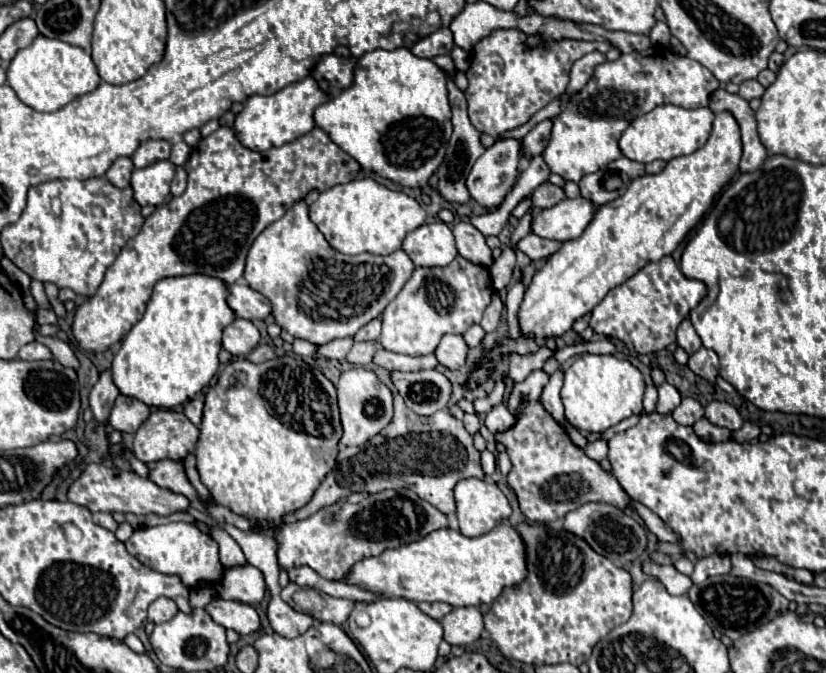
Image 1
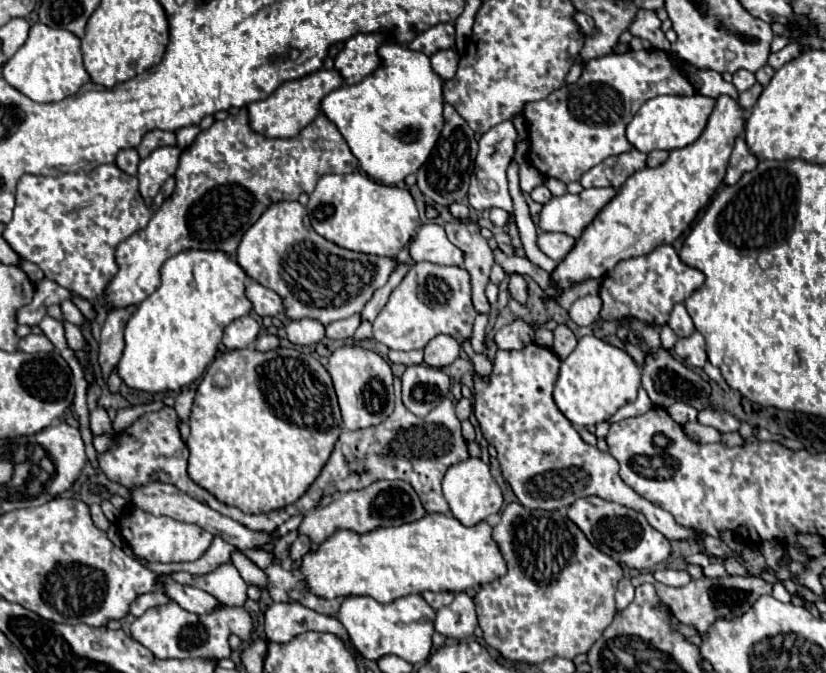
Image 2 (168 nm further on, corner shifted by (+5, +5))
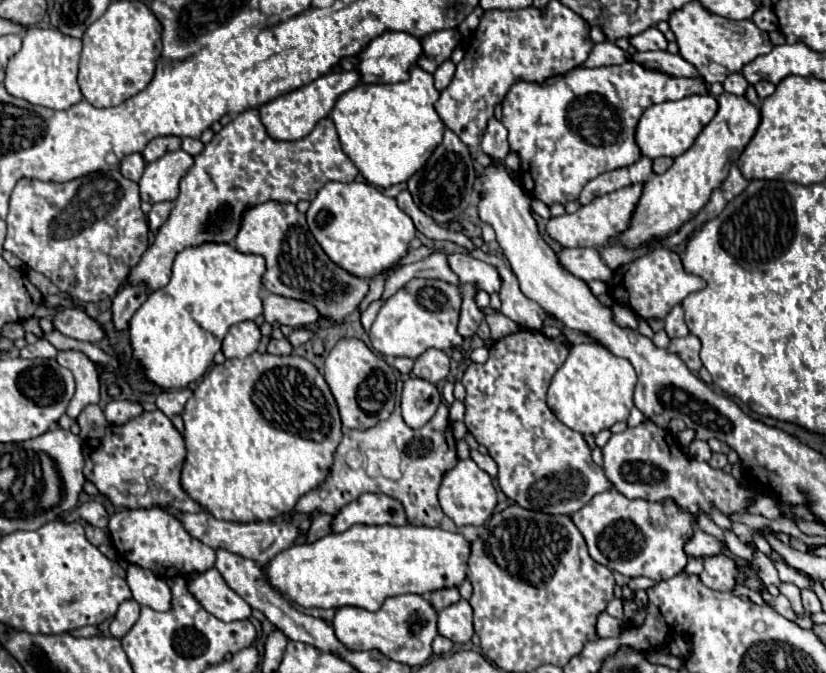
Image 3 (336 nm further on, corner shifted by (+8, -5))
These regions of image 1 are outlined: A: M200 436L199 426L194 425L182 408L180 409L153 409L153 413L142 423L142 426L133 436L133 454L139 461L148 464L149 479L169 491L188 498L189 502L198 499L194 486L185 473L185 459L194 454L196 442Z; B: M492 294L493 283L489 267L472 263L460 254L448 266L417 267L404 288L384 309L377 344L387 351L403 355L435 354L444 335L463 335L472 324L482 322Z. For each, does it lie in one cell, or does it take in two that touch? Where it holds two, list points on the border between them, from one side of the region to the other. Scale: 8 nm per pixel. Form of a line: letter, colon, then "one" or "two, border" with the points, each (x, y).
A: two, border (147, 463), (170, 458), (183, 464)
B: one

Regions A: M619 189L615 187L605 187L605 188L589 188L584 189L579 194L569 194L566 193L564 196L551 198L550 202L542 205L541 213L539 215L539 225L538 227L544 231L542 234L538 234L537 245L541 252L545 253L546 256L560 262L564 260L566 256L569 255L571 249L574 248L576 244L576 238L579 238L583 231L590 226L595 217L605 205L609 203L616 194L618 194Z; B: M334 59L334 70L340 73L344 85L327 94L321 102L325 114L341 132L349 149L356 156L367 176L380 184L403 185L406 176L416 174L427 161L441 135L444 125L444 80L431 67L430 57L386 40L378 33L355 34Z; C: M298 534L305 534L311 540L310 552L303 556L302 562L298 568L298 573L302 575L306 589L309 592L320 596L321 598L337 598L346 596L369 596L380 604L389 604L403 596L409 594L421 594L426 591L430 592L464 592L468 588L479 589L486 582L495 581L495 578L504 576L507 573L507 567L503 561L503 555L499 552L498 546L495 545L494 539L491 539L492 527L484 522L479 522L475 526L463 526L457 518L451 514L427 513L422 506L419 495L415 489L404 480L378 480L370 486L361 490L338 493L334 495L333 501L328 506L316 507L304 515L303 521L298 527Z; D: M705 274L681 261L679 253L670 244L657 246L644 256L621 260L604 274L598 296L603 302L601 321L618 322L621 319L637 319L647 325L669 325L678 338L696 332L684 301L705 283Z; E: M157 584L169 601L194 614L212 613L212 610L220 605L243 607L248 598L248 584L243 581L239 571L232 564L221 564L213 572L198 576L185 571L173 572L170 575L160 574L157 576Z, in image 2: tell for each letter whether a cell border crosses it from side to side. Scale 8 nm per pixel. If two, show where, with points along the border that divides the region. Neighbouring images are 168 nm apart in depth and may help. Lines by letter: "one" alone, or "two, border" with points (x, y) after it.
A: two, border (544, 232), (567, 233), (575, 239)
B: two, border (387, 41), (377, 52), (379, 64), (375, 69), (361, 81), (344, 85)
C: two, border (427, 513), (415, 521), (379, 527), (364, 533), (338, 529), (310, 551)
D: two, border (683, 303), (678, 302), (670, 310), (666, 320), (667, 324)
E: two, border (170, 574), (179, 583), (193, 585), (210, 593), (220, 604)

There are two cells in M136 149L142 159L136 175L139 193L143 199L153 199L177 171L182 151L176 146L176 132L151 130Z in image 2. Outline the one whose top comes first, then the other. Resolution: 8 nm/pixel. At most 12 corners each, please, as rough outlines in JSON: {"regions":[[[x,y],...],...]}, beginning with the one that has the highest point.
{"regions":[[[151,130],[137,149],[141,159],[176,145],[176,132]],[[157,148],[139,163],[143,199],[174,177],[182,151]]]}

